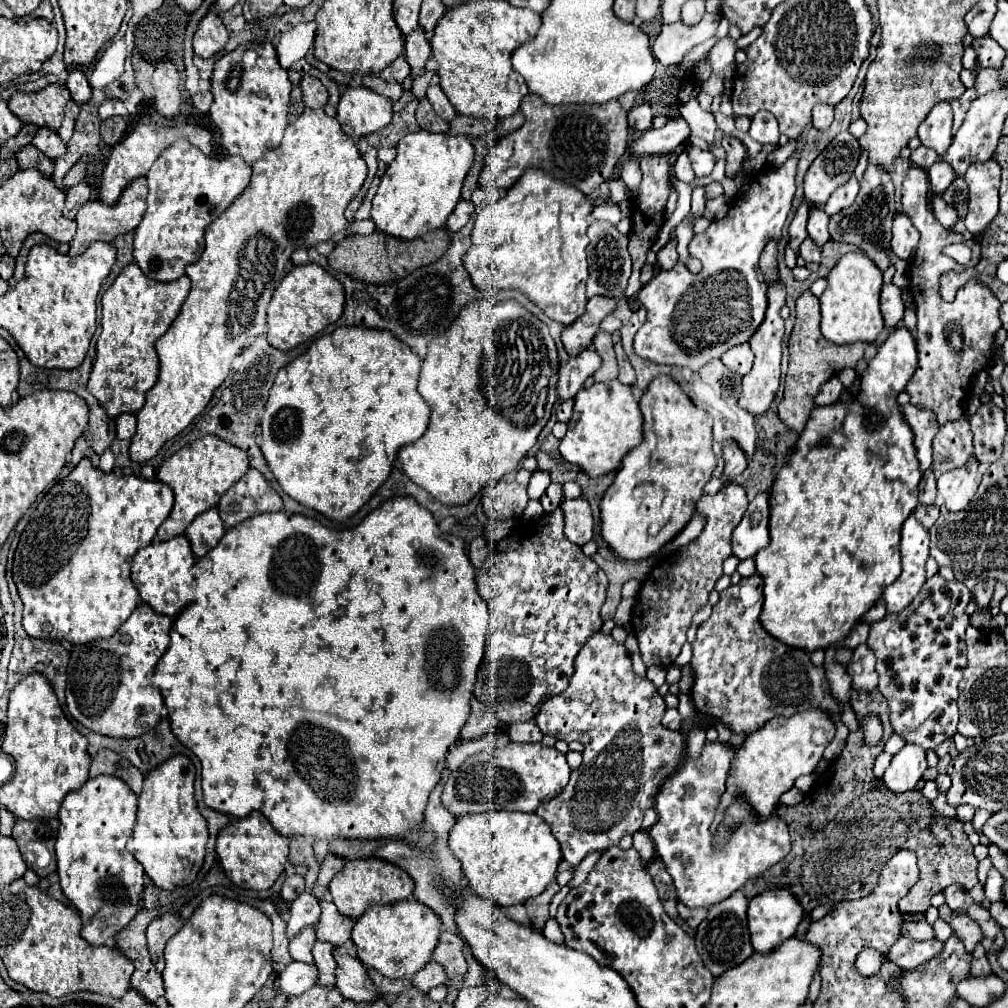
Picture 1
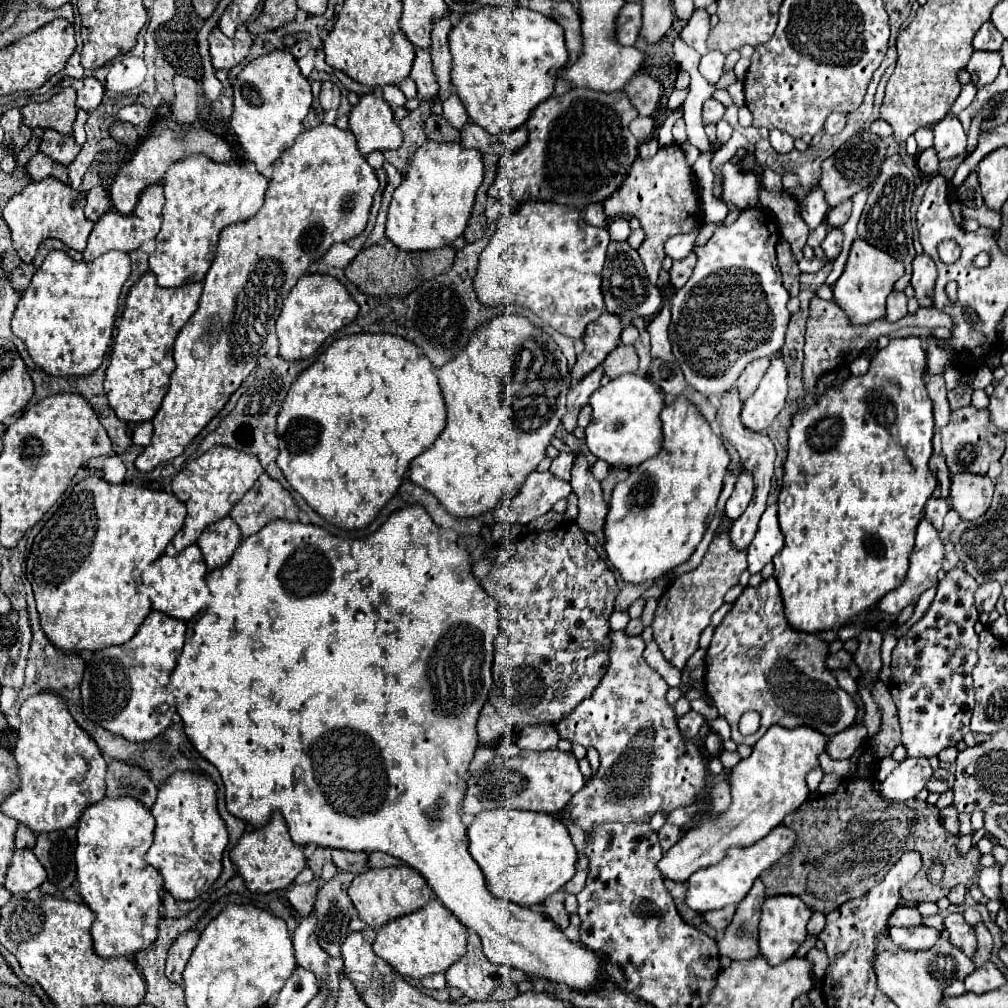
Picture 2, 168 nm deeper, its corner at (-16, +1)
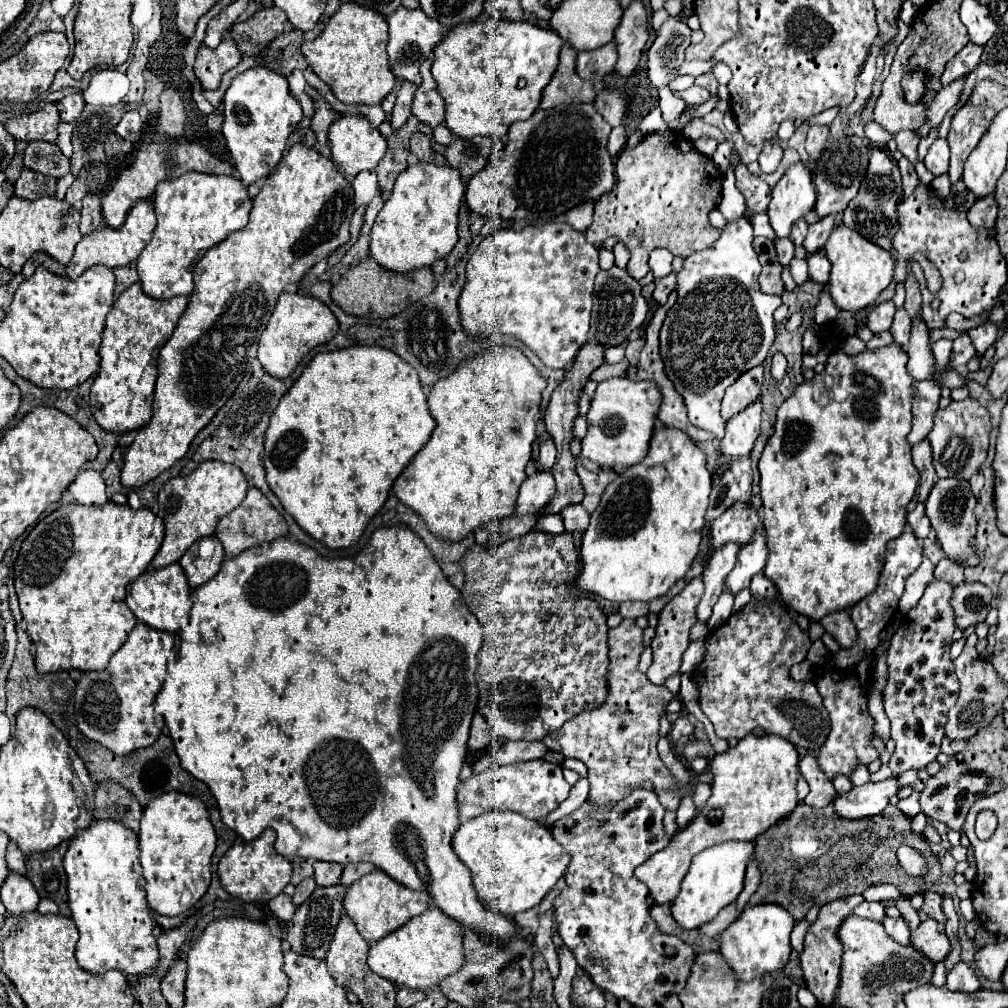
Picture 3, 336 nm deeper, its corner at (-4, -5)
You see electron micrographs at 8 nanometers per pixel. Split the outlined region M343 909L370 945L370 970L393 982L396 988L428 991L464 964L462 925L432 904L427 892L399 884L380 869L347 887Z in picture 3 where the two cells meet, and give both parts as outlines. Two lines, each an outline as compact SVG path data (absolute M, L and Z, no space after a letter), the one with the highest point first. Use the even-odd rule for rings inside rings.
M377 869L361 876L359 880L347 887L343 909L354 922L360 936L369 945L372 945L372 943L381 940L390 932L394 932L394 930L406 924L408 920L423 914L431 904L431 896L427 892L421 892L399 884L396 880L389 878L386 872Z
M431 904L423 914L372 943L367 955L368 966L372 972L393 982L396 988L428 991L463 966L464 931L456 920Z

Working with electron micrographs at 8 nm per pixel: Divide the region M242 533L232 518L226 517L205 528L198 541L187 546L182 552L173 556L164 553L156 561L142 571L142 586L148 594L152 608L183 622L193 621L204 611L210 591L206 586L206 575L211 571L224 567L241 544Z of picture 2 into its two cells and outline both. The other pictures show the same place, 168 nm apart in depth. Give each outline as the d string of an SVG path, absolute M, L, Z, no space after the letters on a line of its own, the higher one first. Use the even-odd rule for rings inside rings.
M226 517L205 528L195 542L202 552L208 571L224 567L241 544L242 533L232 518Z
M192 544L173 556L164 553L142 571L141 580L144 592L148 594L154 610L176 618L176 620L189 622L204 611L204 606L208 602L210 591L208 591L205 579L209 573L200 548Z

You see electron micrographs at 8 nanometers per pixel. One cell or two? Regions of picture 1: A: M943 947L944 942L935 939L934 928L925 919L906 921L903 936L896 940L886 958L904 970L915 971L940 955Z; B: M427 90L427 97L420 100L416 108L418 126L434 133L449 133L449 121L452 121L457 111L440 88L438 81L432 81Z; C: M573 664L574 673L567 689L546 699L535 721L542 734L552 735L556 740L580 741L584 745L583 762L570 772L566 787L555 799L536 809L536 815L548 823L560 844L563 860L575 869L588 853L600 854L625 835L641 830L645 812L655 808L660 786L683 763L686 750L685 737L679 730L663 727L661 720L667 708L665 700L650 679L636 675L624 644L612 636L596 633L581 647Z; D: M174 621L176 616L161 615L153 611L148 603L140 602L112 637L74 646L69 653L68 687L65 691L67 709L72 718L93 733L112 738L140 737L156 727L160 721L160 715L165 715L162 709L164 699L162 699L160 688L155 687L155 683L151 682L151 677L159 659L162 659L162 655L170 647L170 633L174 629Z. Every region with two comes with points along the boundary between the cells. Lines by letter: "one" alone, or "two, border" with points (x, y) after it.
A: two, border (903, 936), (915, 940), (934, 939)
B: two, border (427, 97), (433, 110), (448, 122)
C: one
D: one

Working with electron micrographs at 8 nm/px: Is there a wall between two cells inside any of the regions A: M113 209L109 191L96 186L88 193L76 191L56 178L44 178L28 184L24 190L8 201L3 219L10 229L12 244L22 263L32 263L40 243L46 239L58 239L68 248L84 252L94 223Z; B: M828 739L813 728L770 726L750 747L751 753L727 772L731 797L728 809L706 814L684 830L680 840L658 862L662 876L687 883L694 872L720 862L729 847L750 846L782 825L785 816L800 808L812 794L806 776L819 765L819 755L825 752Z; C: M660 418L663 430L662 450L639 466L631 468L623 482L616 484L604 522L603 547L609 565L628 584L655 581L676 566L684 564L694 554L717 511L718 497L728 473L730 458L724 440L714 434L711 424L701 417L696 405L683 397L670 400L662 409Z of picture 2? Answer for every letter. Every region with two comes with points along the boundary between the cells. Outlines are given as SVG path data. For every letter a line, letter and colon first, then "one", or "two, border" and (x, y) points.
A: two, border (86, 194), (83, 211), (93, 223)
B: one
C: one

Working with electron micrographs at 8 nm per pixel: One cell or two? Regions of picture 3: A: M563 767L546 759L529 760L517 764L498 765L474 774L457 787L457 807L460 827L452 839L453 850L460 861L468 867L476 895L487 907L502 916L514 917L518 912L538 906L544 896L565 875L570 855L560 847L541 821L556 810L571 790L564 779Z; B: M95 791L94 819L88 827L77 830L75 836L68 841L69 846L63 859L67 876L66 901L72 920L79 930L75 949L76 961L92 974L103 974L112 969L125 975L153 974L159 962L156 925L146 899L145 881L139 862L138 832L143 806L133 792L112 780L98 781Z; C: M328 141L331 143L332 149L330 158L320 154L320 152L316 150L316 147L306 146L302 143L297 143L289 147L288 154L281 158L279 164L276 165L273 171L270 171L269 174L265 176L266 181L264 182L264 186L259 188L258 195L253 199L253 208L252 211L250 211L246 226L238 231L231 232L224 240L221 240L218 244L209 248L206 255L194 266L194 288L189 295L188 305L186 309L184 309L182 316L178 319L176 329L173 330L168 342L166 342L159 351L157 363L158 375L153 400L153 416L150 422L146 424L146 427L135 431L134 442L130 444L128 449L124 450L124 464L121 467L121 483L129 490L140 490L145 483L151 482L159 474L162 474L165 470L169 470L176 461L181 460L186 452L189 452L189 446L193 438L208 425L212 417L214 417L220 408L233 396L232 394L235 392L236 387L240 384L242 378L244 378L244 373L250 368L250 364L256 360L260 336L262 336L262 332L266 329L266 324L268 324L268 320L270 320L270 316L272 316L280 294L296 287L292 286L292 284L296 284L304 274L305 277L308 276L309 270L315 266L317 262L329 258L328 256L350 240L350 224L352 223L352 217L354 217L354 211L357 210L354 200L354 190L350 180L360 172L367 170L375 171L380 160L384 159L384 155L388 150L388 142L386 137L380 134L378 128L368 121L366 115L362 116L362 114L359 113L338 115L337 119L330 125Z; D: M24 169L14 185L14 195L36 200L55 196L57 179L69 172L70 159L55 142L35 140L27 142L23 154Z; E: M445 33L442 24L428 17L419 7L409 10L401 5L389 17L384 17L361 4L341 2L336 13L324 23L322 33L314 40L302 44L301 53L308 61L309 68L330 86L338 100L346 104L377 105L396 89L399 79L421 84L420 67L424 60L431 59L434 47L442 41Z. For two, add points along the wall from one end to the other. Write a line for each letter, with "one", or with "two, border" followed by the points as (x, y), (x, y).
A: two, border (540, 821), (530, 819), (510, 809), (489, 809), (461, 823)
B: two, border (94, 819), (117, 819), (137, 833)
C: two, border (331, 157), (338, 169), (349, 180)
D: two, border (25, 167), (46, 175), (52, 175), (56, 179)
E: two, border (387, 17), (388, 39), (386, 51), (388, 65), (391, 72), (398, 79)

